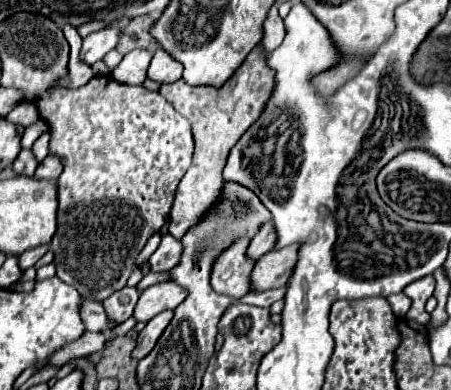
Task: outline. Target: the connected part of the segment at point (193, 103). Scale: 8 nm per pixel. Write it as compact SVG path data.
M262 45L250 51L244 63L220 89L190 87L184 83L184 79L160 87L158 93L192 123L192 135L196 145L192 165L178 185L178 193L170 213L168 233L174 239L180 239L190 227L194 227L194 223L198 223L198 219L202 219L202 215L206 215L206 211L214 207L218 195L222 195L222 187L224 187L222 169L226 157L230 149L236 145L236 141L242 137L242 133L260 117L268 97L272 95L272 89L274 89L274 71L266 65L266 55L262 51Z

